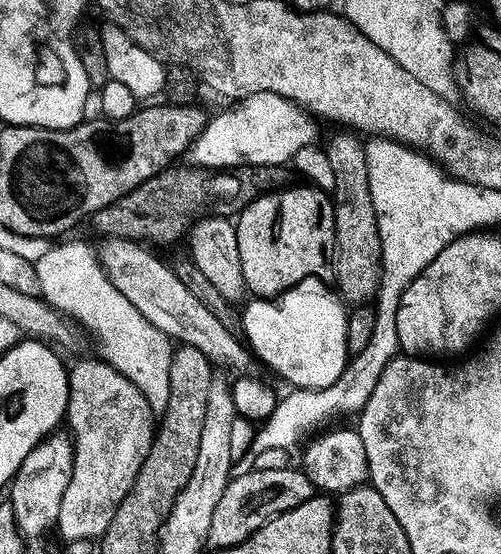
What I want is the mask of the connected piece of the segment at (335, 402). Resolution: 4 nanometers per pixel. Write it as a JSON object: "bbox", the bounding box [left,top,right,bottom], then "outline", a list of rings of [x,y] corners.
{"bbox":[230,138,475,478],"outline":[[[389,138],[389,149],[385,151],[369,141],[364,146],[368,187],[379,227],[382,269],[375,298],[376,321],[371,342],[346,362],[342,375],[330,386],[319,389],[294,388],[285,397],[283,395],[271,415],[258,426],[249,452],[234,462],[230,477],[239,478],[240,475],[249,474],[256,468],[257,456],[267,451],[291,448],[312,427],[331,417],[360,412],[374,391],[384,367],[400,352],[396,315],[405,289],[452,240],[475,231],[473,183],[454,177],[428,154],[393,138]]]}

